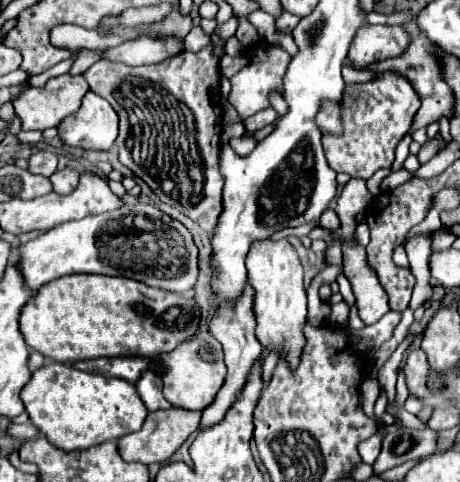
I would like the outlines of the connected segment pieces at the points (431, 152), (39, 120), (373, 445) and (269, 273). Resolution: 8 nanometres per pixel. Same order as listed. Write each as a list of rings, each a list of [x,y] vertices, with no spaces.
[[[436,135],[434,139],[430,139],[430,141],[426,141],[424,145],[422,145],[422,149],[420,149],[420,153],[418,153],[418,161],[420,163],[426,163],[426,161],[430,161],[438,151],[440,151],[440,147],[442,147],[442,139],[440,139],[440,135]]]
[[[58,75],[58,77],[52,77],[40,89],[38,87],[26,89],[22,95],[18,95],[12,101],[14,111],[16,111],[18,119],[22,121],[22,131],[34,131],[34,129],[44,131],[48,127],[56,127],[64,117],[78,111],[78,105],[80,105],[80,101],[88,89],[90,87],[82,75]]]
[[[374,435],[366,441],[362,441],[362,445],[358,445],[358,451],[360,451],[361,460],[364,463],[373,465],[380,453],[380,445],[382,445],[382,437],[380,435]]]
[[[262,239],[254,241],[246,257],[248,281],[256,289],[254,295],[254,315],[258,321],[256,337],[268,349],[280,349],[280,357],[286,357],[290,367],[300,361],[300,351],[304,347],[304,323],[306,323],[306,287],[304,287],[304,267],[298,253],[288,239]]]

